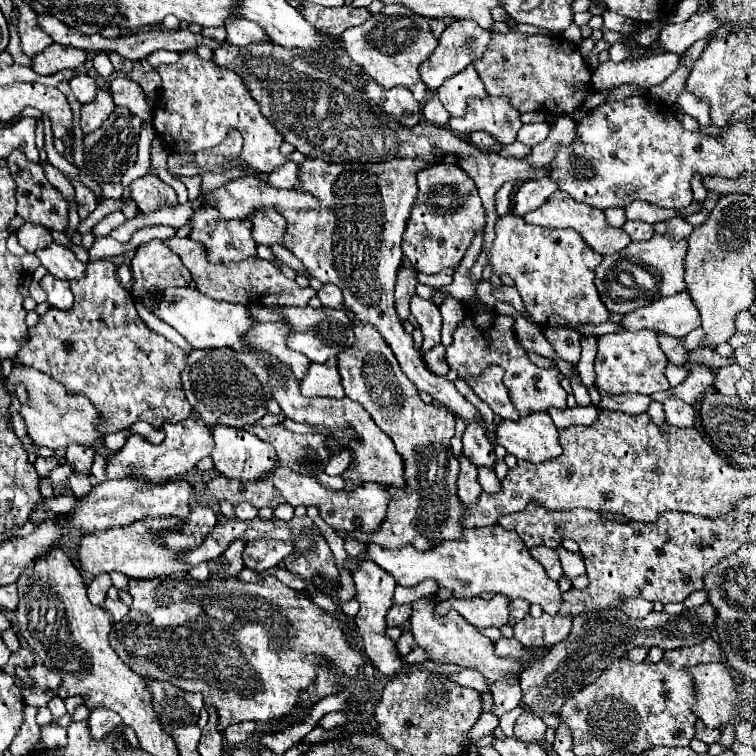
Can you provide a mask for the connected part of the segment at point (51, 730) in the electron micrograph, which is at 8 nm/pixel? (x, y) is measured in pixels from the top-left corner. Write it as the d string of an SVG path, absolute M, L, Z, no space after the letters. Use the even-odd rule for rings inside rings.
M58 724L42 726L42 742L44 742L46 748L62 748L62 746L66 746L66 742L68 742L66 728L62 728Z

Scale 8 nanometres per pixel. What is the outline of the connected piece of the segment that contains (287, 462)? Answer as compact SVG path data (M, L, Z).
M280 424L270 428L248 426L248 432L274 446L278 466L286 466L298 474L316 476L332 456L328 454L328 446L324 446L324 434L294 434Z

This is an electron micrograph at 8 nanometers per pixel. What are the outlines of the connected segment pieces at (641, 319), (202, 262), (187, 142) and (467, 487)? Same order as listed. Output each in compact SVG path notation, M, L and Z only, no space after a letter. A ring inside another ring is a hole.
M684 290L626 314L620 324L626 330L650 328L654 332L666 332L682 338L700 326L700 312L696 310L688 290Z
M178 236L162 242L180 256L182 264L190 270L196 288L214 300L226 300L236 304L264 304L264 306L306 306L308 300L316 296L314 288L310 286L300 288L294 280L284 278L282 272L266 260L248 258L242 262L232 262L230 266L214 266L206 260L206 248L200 242L192 242L190 238L178 238Z
M184 50L180 62L160 66L158 74L162 78L162 94L154 104L152 124L172 152L194 154L216 146L226 136L226 128L234 126L244 136L238 162L262 172L272 172L286 162L280 154L280 134L262 116L258 102L248 94L246 86L232 70L216 66L212 60L202 60L196 50Z
M464 456L460 458L460 476L458 476L458 496L464 506L472 506L480 498L482 486L478 482L478 470Z

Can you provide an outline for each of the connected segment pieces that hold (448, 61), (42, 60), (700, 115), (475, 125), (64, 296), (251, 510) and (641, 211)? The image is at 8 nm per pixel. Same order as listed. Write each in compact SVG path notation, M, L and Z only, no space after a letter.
M456 18L452 20L446 30L440 36L440 42L434 50L434 54L430 56L428 62L424 62L420 66L420 78L426 82L426 86L432 90L436 90L446 78L450 78L452 74L458 74L460 70L464 70L466 66L470 66L472 62L476 62L476 58L480 58L480 54L484 54L484 50L490 44L490 32L480 28L476 22L472 22L470 18Z
M50 44L48 48L44 48L44 52L32 58L32 70L36 70L38 74L56 74L66 68L76 70L86 62L86 58L88 58L86 50Z
M684 88L678 96L678 104L682 106L682 110L690 116L694 116L700 124L710 124L710 116L708 116L708 102L702 98L696 98L688 88Z
M470 98L468 112L462 118L450 118L450 130L458 134L468 132L488 132L494 136L502 146L512 144L516 140L516 132L520 130L520 112L508 102L508 98Z
M46 274L42 280L40 280L40 286L44 288L46 292L46 302L54 308L60 308L60 310L66 310L72 306L74 302L74 296L70 292L70 286L68 286L68 280L58 280L54 278L52 274Z
M240 504L234 508L234 512L236 512L236 518L240 518L240 520L250 520L250 518L258 516L258 510L252 504Z
M638 200L630 202L624 208L624 212L626 212L626 220L640 220L640 222L648 222L648 224L676 216L676 210L664 210L664 208L652 206L648 202L638 202Z

